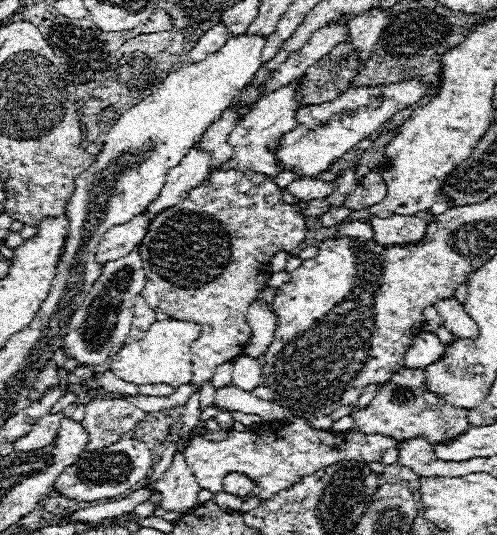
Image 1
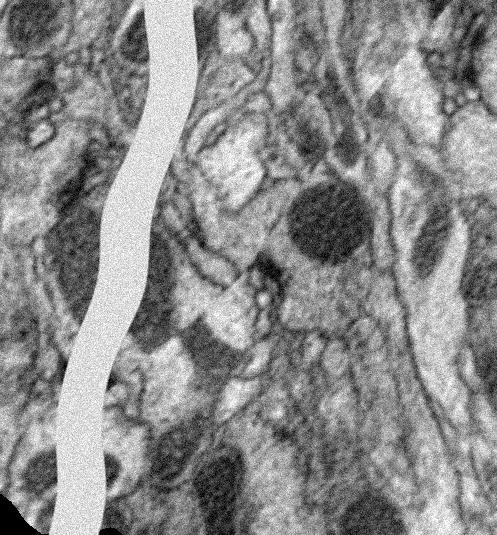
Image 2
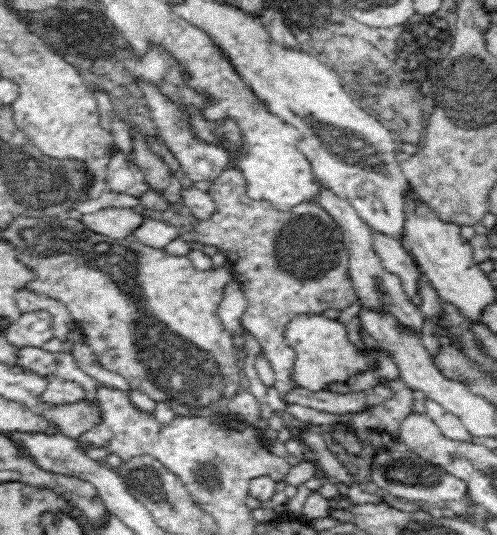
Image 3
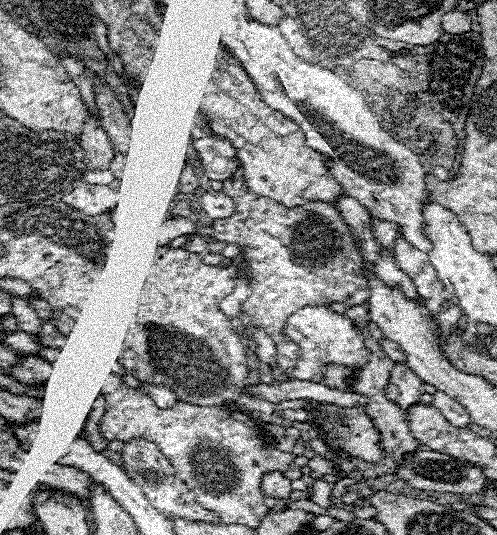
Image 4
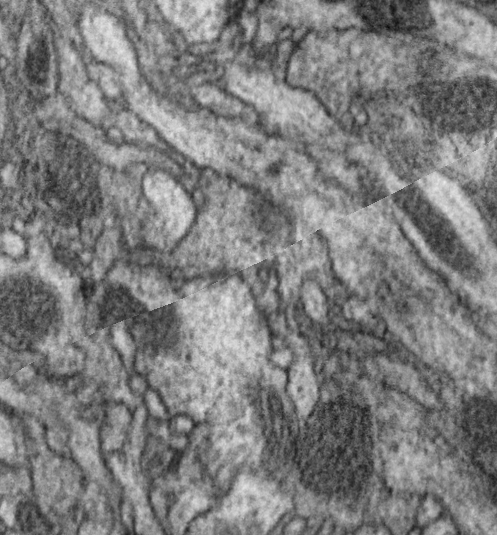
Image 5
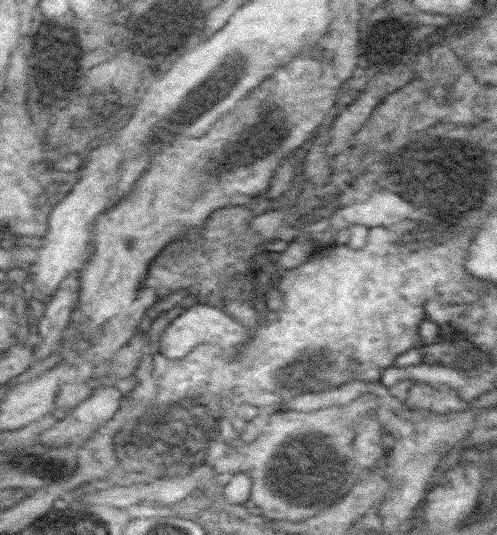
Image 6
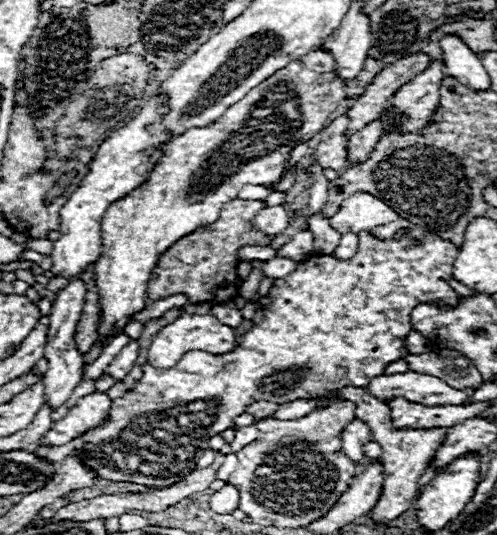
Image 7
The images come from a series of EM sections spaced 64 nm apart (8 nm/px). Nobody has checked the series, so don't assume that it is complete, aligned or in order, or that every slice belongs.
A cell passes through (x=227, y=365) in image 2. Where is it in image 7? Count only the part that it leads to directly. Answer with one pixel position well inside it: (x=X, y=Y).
(x=331, y=324)

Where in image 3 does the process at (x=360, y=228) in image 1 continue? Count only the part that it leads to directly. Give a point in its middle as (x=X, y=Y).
(x=153, y=234)

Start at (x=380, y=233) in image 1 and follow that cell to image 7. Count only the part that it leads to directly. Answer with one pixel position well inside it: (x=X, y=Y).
(x=362, y=213)

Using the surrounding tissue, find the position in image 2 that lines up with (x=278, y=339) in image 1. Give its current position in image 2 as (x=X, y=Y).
(x=183, y=262)

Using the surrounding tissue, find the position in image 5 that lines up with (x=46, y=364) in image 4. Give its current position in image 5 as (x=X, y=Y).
(x=131, y=418)

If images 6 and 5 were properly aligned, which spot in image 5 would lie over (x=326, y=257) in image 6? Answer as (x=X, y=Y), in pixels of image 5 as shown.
(x=260, y=326)

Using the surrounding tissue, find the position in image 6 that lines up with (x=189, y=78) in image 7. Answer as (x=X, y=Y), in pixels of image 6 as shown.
(x=177, y=86)

